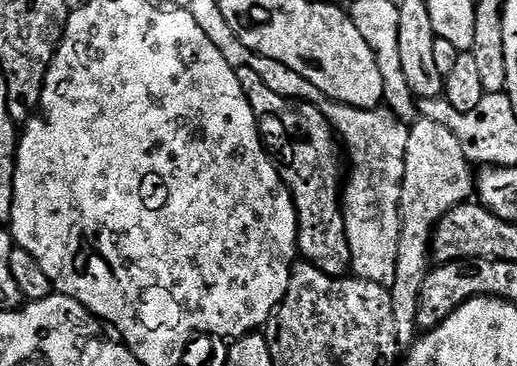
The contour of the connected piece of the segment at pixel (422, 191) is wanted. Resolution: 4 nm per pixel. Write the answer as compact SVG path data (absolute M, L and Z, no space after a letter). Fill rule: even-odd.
M424 116L410 126L406 147L405 179L402 180L400 204L400 239L398 240L398 268L394 272L392 303L396 339L401 347L412 345L418 334L416 313L422 280L430 269L432 231L455 206L469 201L474 194L474 166L462 152L460 137L435 117Z

